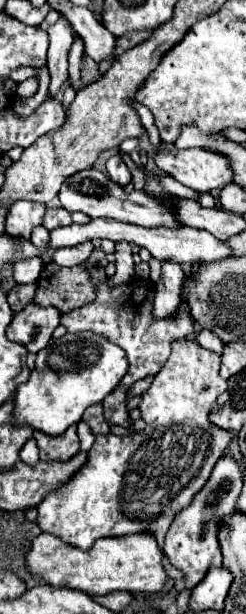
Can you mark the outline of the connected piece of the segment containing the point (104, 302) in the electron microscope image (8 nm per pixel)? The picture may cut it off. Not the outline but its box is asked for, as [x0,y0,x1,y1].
[61,277,195,427]

